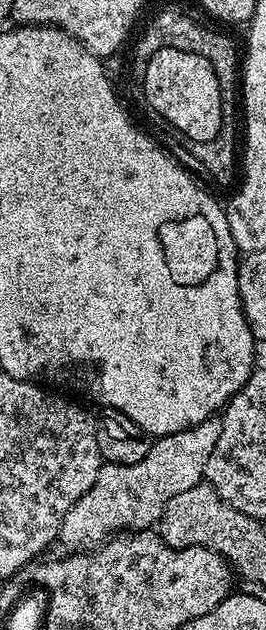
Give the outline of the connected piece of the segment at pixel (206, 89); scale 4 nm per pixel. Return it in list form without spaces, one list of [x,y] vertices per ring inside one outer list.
[[[163,48],[155,52],[147,64],[146,76],[143,79],[145,98],[149,106],[169,126],[174,126],[185,138],[190,138],[193,144],[207,144],[217,138],[221,131],[221,94],[223,88],[217,79],[215,68],[203,56],[195,56],[195,52],[179,52],[179,48]]]

